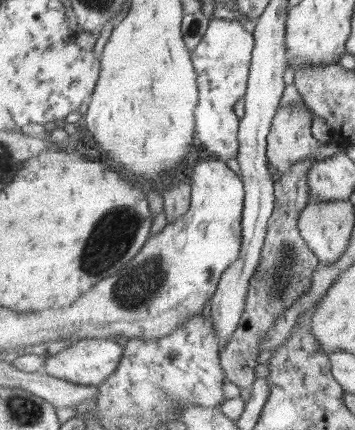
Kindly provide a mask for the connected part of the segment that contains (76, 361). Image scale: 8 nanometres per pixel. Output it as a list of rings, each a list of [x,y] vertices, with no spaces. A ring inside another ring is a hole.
[[[83,338],[76,343],[71,343],[57,354],[48,356],[43,371],[54,377],[70,381],[70,383],[76,383],[76,385],[99,386],[110,378],[112,373],[116,372],[116,368],[120,366],[124,348],[113,338]]]

